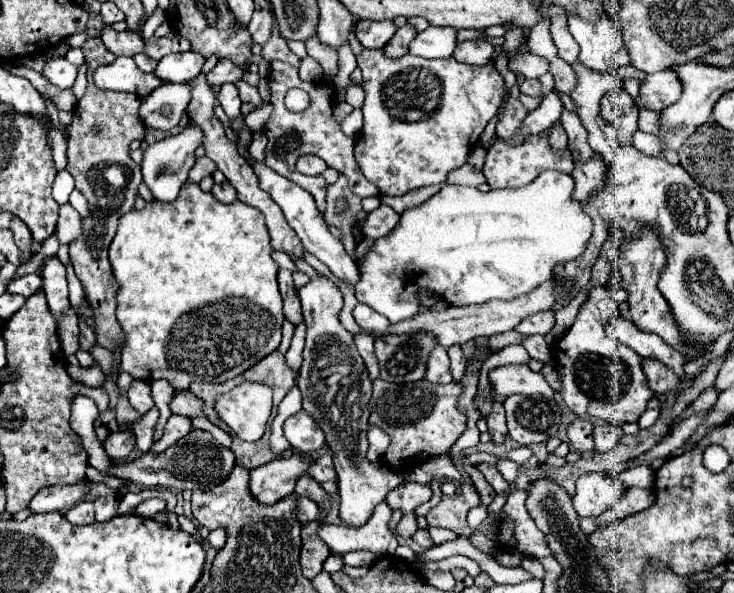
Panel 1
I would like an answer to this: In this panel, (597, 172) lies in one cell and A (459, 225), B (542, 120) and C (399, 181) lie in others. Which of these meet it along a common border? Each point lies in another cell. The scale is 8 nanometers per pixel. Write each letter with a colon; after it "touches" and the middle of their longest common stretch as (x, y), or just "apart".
A: touches (574, 189)
B: apart
C: apart

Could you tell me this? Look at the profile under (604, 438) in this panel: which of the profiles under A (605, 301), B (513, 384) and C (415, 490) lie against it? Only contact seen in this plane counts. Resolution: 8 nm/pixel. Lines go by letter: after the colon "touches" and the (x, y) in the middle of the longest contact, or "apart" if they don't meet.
A: touches (613, 423)
B: apart
C: apart

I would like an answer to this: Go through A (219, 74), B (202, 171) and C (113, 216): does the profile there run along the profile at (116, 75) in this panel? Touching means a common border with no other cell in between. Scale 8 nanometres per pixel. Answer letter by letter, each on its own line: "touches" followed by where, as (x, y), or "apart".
A: apart
B: apart
C: touches (111, 89)

